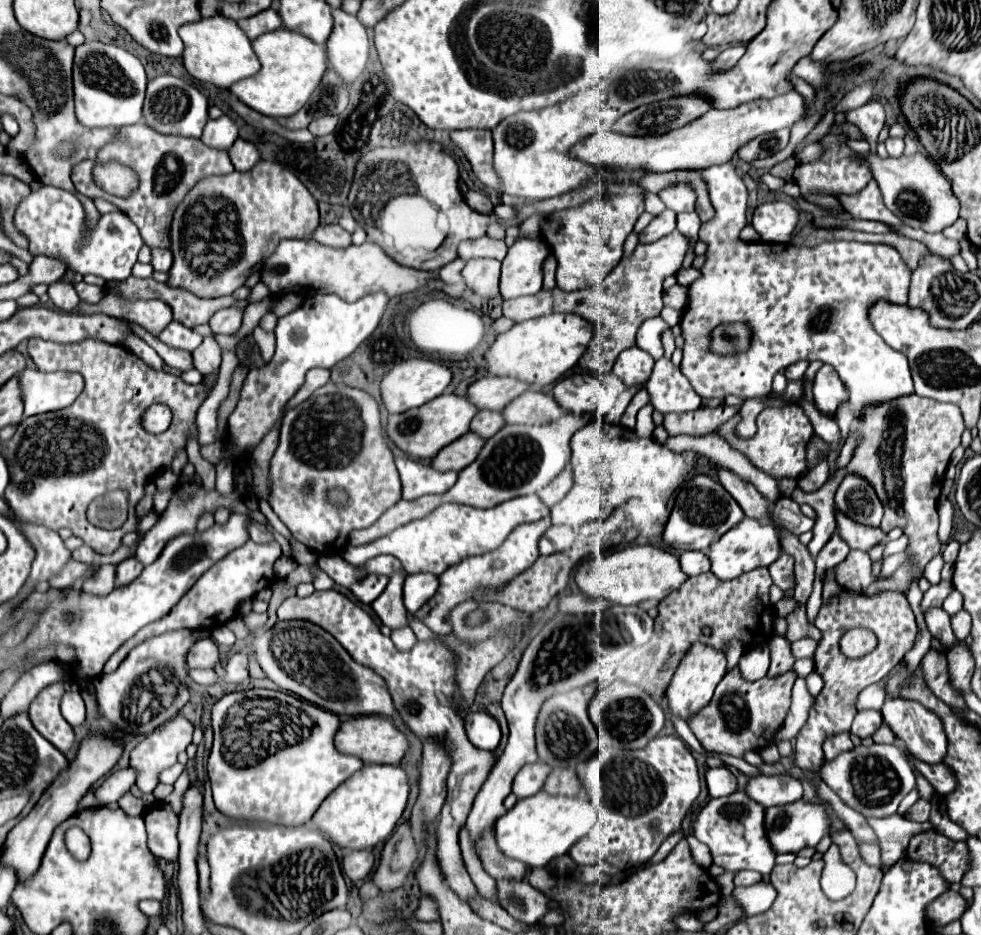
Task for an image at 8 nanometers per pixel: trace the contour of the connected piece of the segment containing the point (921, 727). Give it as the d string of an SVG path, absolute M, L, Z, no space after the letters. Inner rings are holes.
M887 697L883 707L881 707L881 717L883 723L889 725L889 729L895 733L897 739L901 739L907 747L907 751L925 763L941 763L945 757L945 733L941 727L941 721L937 719L937 715L931 715L931 711L925 711L919 703L907 701L907 699L891 699Z

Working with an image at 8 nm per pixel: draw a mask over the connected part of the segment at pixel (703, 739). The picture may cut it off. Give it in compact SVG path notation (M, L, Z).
M735 667L727 671L715 689L715 695L707 707L691 715L687 725L699 739L707 753L735 755L741 757L745 751L755 751L773 743L773 731L781 727L791 707L791 687L795 683L795 671L789 671L777 679L747 681Z

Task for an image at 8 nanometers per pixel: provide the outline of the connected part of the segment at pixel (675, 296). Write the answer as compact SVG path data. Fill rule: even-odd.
M673 285L673 287L671 287L669 291L665 291L665 295L663 295L665 305L669 305L669 307L673 307L673 309L677 309L677 311L683 309L685 299L687 299L687 287L683 287L683 285Z

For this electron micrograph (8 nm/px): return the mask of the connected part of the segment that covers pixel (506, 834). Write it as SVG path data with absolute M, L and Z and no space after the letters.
M539 791L533 797L519 799L511 811L501 815L495 823L495 837L499 849L529 867L545 867L551 859L565 855L571 845L585 837L597 821L597 813L587 795L565 797Z

